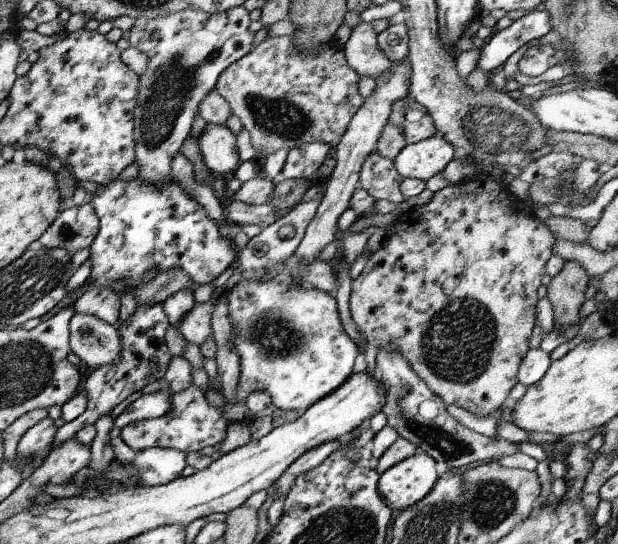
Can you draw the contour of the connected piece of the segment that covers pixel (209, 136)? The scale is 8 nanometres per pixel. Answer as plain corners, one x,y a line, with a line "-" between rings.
206,123
198,136
199,150
208,170
225,180
232,177
241,162
235,142
236,135
227,125

